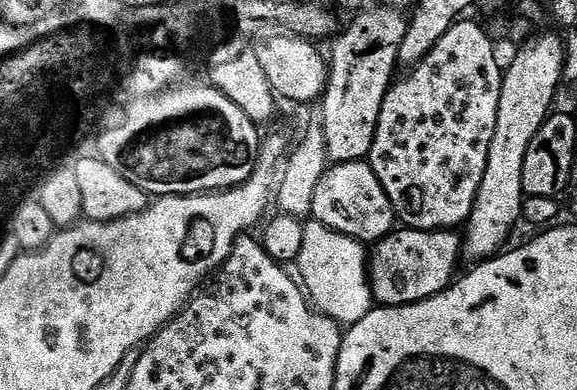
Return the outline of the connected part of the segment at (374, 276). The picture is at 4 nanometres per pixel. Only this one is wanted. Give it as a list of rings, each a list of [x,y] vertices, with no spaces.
[[[403,226],[378,241],[374,248],[369,256],[371,295],[376,305],[396,308],[428,300],[446,290],[460,271],[463,242],[460,233],[455,230],[426,232]]]

